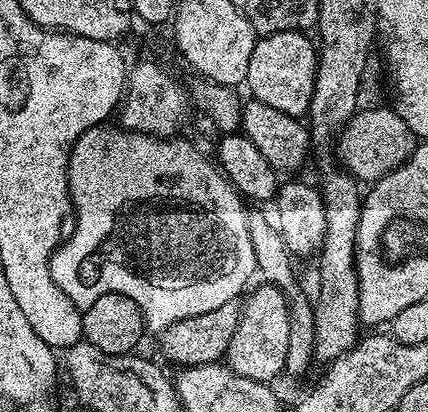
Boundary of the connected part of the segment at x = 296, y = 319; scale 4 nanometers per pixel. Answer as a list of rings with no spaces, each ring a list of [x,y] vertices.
[[[263,212],[247,213],[247,225],[249,226],[249,242],[253,244],[253,254],[255,255],[255,267],[258,275],[266,283],[275,287],[276,293],[287,298],[287,313],[289,314],[289,350],[285,354],[286,375],[303,376],[311,368],[311,360],[315,351],[315,310],[310,299],[303,297],[303,292],[299,289],[299,282],[295,278],[295,272],[291,269],[293,257],[291,251],[285,246],[278,228]]]

